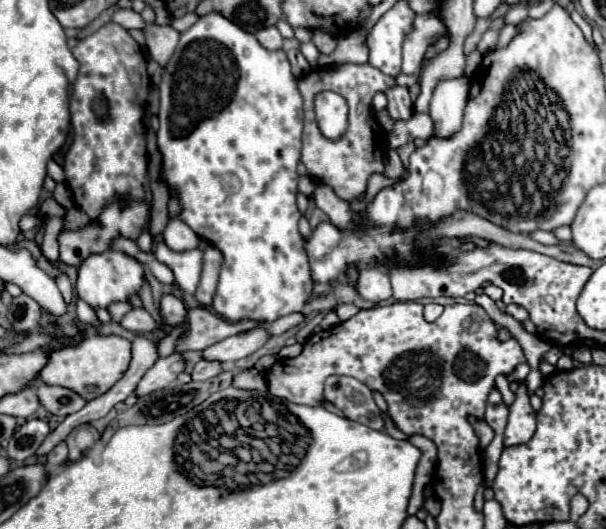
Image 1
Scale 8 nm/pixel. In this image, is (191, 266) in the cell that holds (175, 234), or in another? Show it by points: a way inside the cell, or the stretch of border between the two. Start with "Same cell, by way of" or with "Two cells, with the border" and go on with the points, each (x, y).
Two cells, with the border (160, 240), (164, 241), (164, 244), (166, 244), (166, 246), (170, 248), (171, 251), (174, 252), (187, 252), (199, 247)

